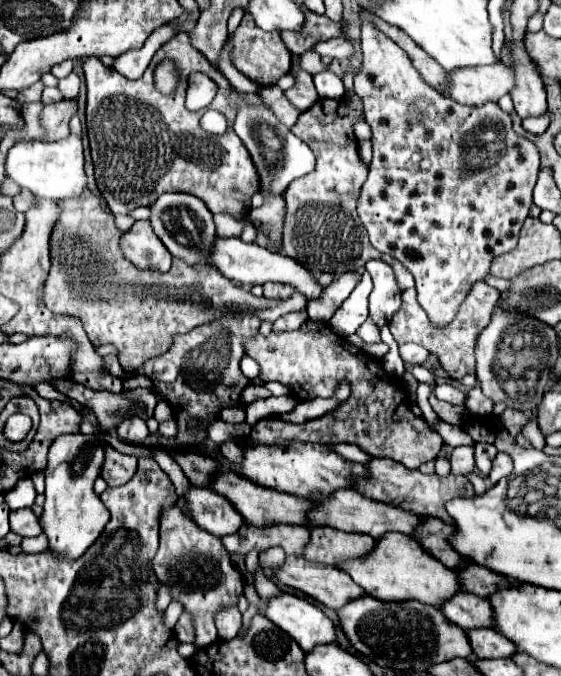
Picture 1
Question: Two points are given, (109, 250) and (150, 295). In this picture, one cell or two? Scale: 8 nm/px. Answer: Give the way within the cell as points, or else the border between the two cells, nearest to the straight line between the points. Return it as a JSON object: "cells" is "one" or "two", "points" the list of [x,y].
{"cells":"one","points":[[119,280]]}

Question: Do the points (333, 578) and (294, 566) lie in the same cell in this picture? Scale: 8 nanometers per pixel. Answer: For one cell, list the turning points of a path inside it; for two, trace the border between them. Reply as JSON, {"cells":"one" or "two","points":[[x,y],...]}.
{"cells":"one","points":[[309,573]]}

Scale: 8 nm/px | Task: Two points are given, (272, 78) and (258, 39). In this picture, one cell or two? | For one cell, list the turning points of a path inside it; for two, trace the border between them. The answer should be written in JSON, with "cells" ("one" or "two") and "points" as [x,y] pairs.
{"cells":"one","points":[[261,59]]}

